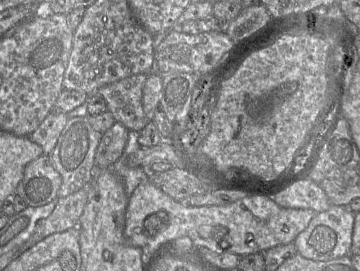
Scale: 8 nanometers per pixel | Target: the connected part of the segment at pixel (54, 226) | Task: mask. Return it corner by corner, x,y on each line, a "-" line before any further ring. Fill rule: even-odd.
93,178
80,190
62,198
57,198
57,204
52,213
38,221
34,233
27,243
33,246
47,236
78,227
78,221
84,208
93,195

